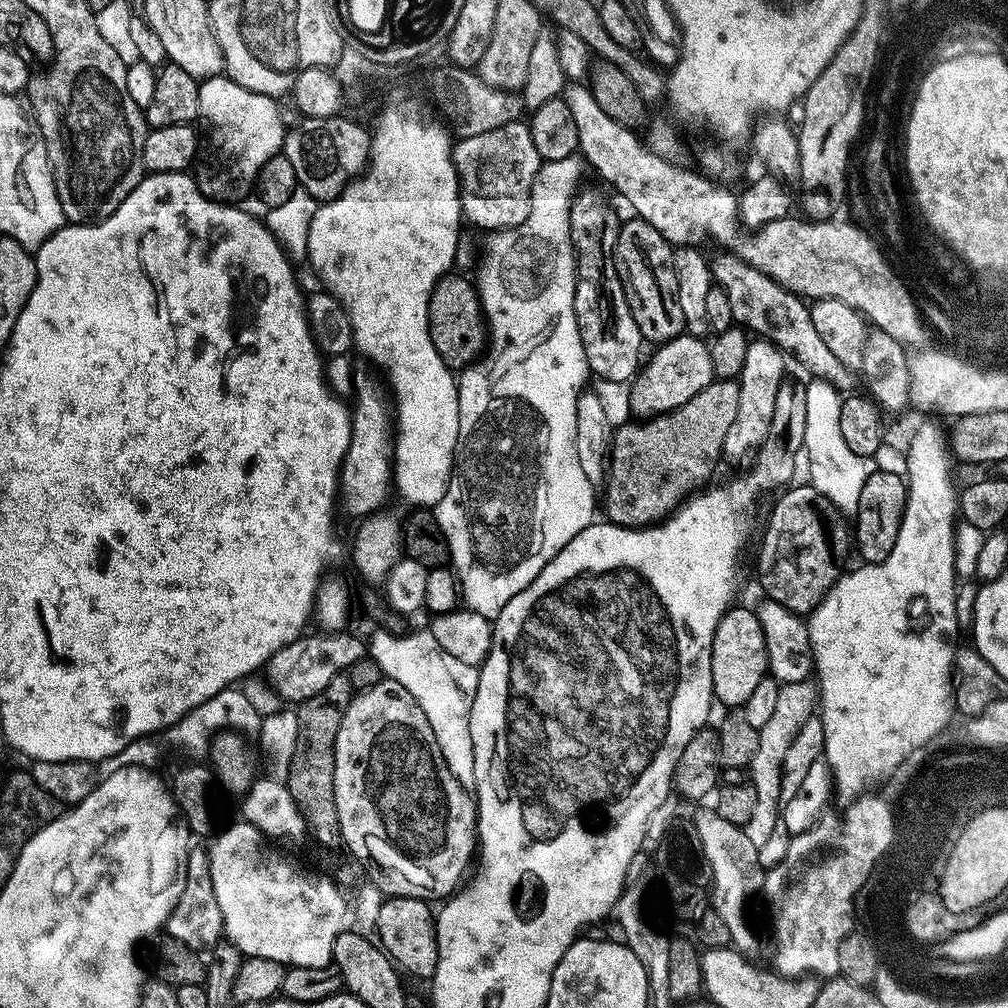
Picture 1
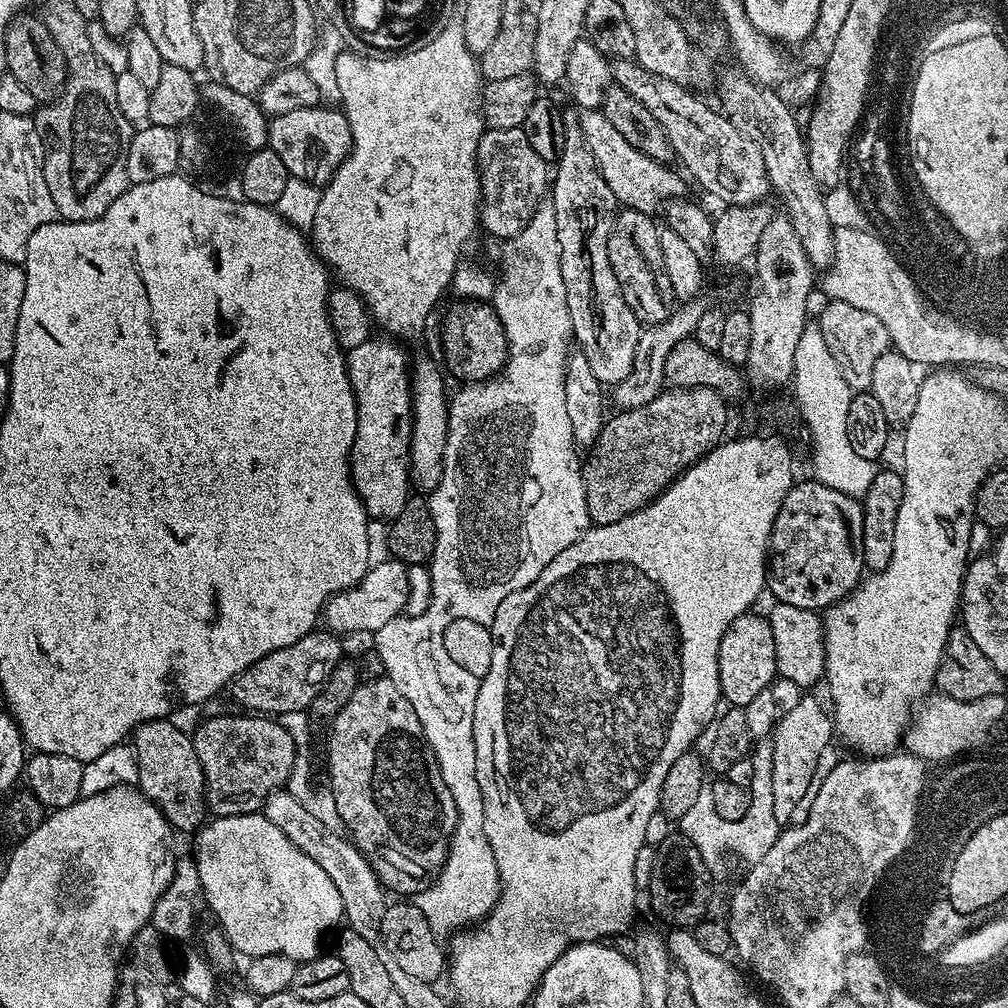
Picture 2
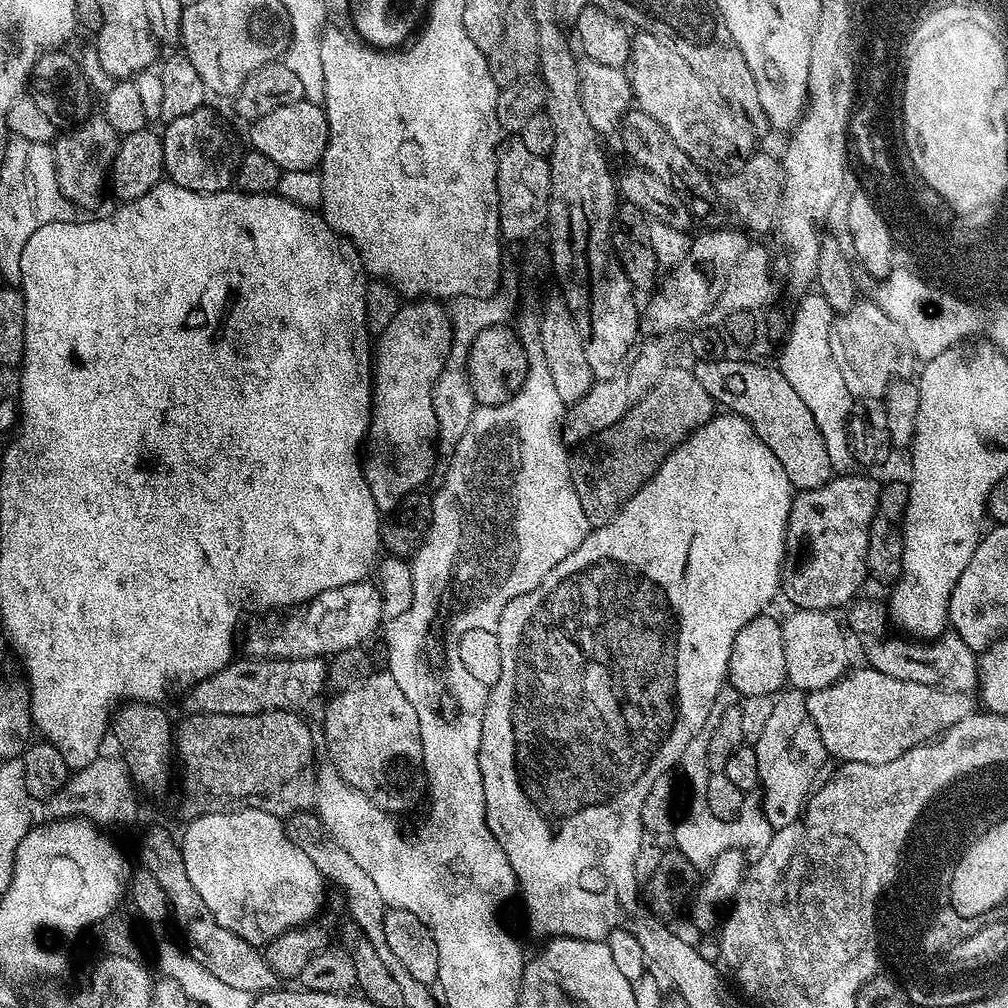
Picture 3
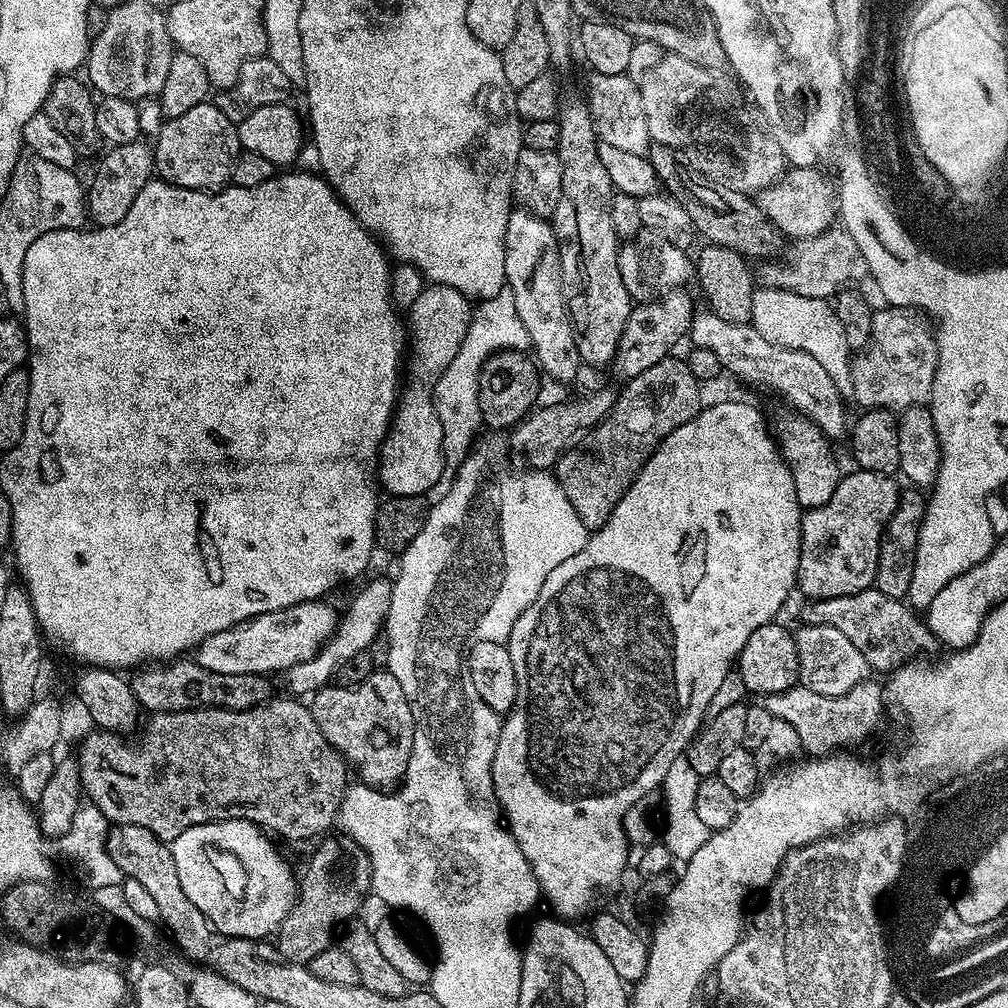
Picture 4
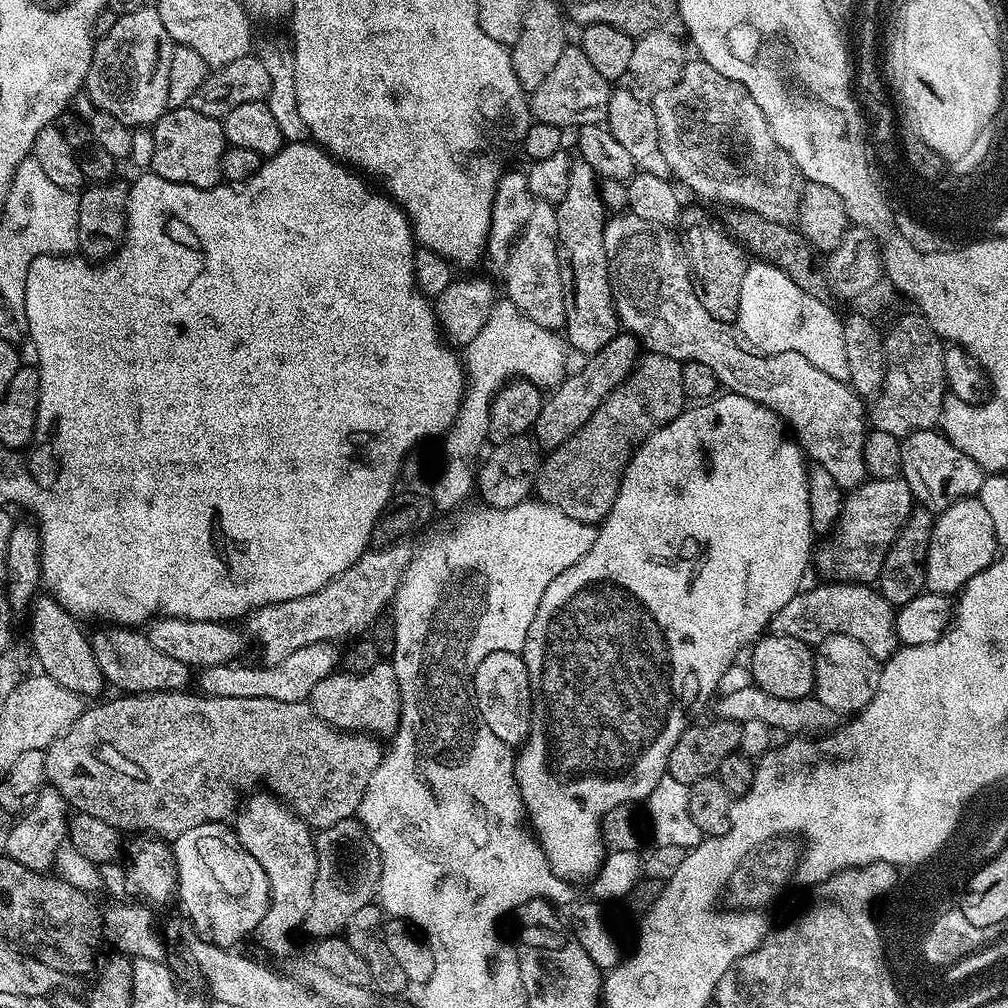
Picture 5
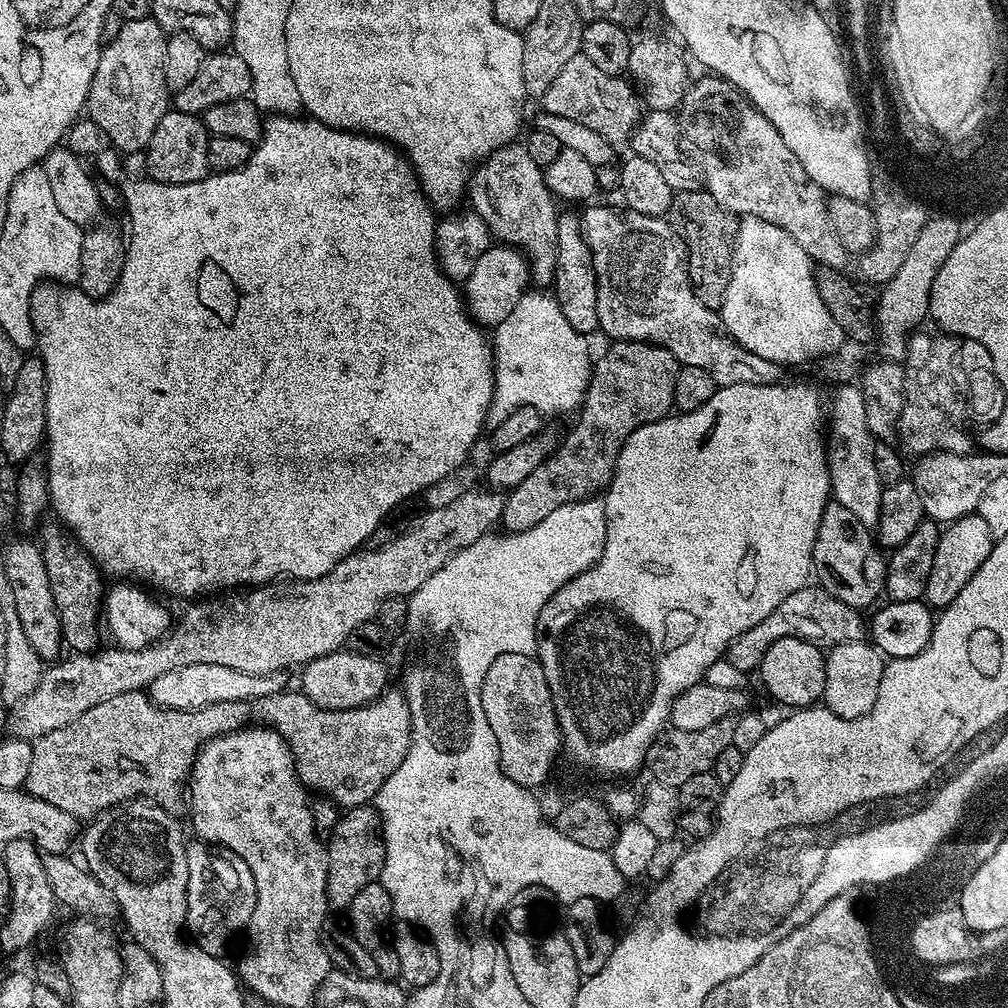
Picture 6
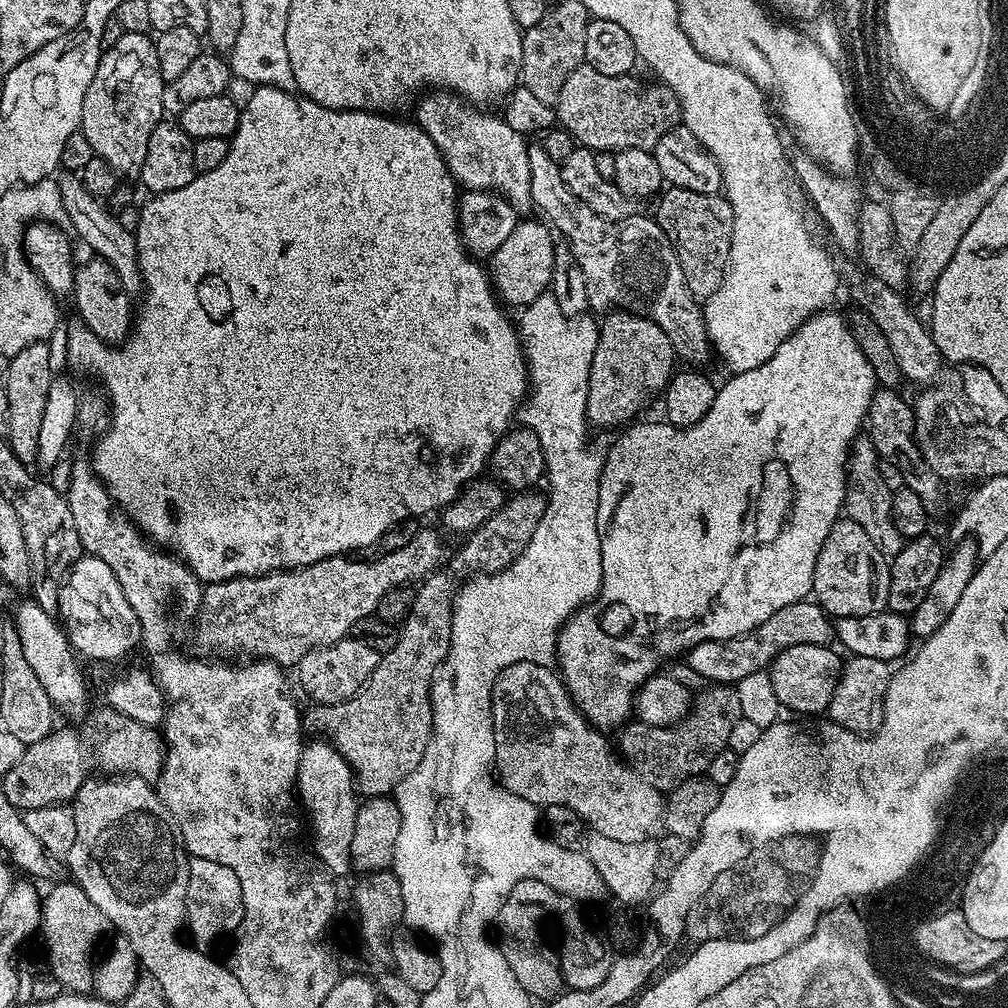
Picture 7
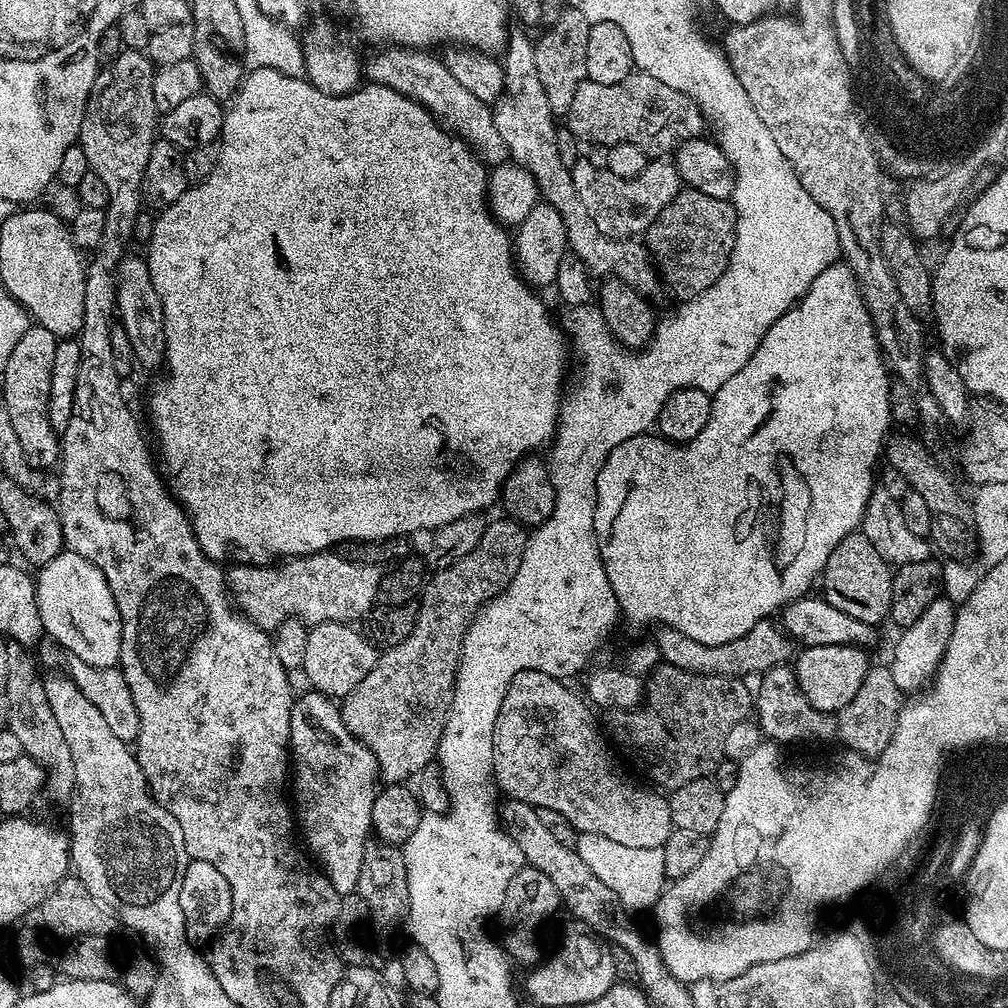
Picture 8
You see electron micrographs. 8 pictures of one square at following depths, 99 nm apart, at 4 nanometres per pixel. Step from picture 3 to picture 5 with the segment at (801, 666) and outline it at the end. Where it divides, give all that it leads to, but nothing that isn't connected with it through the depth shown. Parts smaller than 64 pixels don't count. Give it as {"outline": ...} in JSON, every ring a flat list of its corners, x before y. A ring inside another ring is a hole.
{"outline":[[829,633,817,645,815,658,815,686,813,693,824,706,829,706,837,714,854,714,866,707,877,692,881,681,881,661,878,661,866,646,849,635],[823,640,823,641,822,641],[821,643,821,644,820,644],[820,644,820,646,819,646]]}

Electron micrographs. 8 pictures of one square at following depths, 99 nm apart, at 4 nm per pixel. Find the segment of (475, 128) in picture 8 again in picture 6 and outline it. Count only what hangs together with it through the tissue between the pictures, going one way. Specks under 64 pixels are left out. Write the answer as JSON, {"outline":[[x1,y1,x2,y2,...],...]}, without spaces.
{"outline":[[513,142,490,154,482,163,476,165,471,180,468,182,467,199,472,199,471,211,484,220,491,235,501,245,516,248,528,259,530,280,537,289,544,290,555,281,556,259,558,258,558,222,560,216,552,191,544,181,544,168,530,158,524,146]]}

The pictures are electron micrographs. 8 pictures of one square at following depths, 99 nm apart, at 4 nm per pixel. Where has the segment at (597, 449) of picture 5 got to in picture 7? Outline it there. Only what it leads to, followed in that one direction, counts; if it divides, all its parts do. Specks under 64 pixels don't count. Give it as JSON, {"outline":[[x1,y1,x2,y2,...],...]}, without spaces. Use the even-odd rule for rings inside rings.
{"outline":[[613,310,603,315,598,327,600,337,594,350,594,362,590,362,586,398,588,422,600,428,612,428,615,424,624,426,655,392,657,395,667,388,678,357,666,330,646,316,627,310],[525,490,509,495,503,506,478,531,463,541,464,548,458,549,452,560,453,570,468,572,464,574,491,574,516,563,530,542,546,507,545,497,540,497,538,493,536,490]]}

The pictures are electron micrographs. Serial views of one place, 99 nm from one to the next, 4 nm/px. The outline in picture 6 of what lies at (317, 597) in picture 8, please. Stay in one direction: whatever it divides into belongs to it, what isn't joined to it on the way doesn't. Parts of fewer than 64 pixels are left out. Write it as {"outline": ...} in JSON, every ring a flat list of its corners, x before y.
{"outline":[[496,490,491,494,493,496,487,496,484,492,464,492,457,500,430,509,405,536,393,535,380,548,357,550,317,580,288,578,283,582,252,586,235,594,224,594,221,600,204,598,189,603,192,605,185,610,181,620,179,617,168,635,142,650,110,646,106,652,100,650,95,654,69,655,69,660,64,658,45,667,44,677,36,689,9,711,12,712,8,716,8,728,12,731,9,733,17,740,35,742,50,730,58,730,86,714,86,710,98,706,98,702,114,698,114,694,144,692,152,685,154,678,166,674,166,670,178,670,178,666,210,662,217,666,230,666,230,670,242,670,246,674,270,674,284,672,291,664,303,666,314,658,341,651,347,645,350,634,358,630,362,622,373,619,386,598,411,597,422,586,422,582,426,582,426,578,430,578,430,574,439,570,450,557,457,556,466,546,478,542,478,538,489,535,495,529,492,527,501,523,505,493]]}

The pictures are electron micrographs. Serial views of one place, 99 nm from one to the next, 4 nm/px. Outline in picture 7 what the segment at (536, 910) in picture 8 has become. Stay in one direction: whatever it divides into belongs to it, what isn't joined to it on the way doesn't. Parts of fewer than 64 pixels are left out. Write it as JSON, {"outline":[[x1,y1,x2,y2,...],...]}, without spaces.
{"outline":[[523,880,510,890,506,902,502,902,502,910,496,915,494,928,500,931,498,947,500,953,510,962,510,970,514,970,514,978,533,998,552,998,565,987,563,972,560,969,560,954,555,943,544,937,544,923,548,915,562,903,562,897,556,889,541,880]]}

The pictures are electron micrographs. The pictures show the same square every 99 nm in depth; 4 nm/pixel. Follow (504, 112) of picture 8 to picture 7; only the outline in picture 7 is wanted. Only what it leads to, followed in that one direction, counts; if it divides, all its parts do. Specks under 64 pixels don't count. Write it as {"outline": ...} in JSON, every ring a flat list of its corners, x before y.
{"outline":[[541,146,529,147,528,157,532,203,538,212,540,208,539,215,559,235,561,232,565,236,561,237,586,278,589,309,605,314,617,306,626,306,627,311,646,316,662,326,681,361,704,360,708,352,710,356,708,327,704,325,701,305,688,289,676,247,655,219,641,214,619,222,602,218,562,182,559,163,546,150]]}

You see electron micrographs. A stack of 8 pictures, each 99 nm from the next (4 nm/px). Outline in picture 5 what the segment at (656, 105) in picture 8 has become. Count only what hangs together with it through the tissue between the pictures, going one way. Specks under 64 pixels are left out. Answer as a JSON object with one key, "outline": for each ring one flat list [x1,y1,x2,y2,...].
{"outline":[[579,46,565,48,562,58,546,74,542,86,538,86,530,93,530,107,533,117,542,123,550,123,552,126,563,130,579,130,587,124,603,125,608,118,608,107,614,88,609,80,602,78,590,58]]}

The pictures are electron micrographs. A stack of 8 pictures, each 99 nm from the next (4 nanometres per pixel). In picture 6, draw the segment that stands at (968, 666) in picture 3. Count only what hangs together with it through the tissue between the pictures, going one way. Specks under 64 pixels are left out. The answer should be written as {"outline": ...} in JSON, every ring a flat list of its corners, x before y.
{"outline":[[805,586,794,590,790,598,782,598,766,618,758,626,750,626,740,637,728,645,726,659,733,669,740,672,755,673,760,667,766,650,778,638,797,636,811,644,833,646,848,641,863,641,866,636,866,620,855,608,846,606,846,602,838,602,826,589,819,586]]}

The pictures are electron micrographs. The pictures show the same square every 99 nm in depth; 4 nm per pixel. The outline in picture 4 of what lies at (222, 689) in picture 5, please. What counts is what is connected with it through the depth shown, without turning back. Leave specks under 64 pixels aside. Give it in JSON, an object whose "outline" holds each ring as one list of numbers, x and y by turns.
{"outline":[[380,576,377,580,372,580,356,597,352,600,348,616,339,621,336,625,336,631,332,637,324,641,322,647,317,648,316,652,310,658,298,660,291,668,287,669,288,688,293,697,304,698,309,694,325,687,335,677,338,666,346,662,349,658,354,658,354,654,367,652,370,642,385,627,388,611,390,610,390,598,392,597,392,580,389,577]]}

